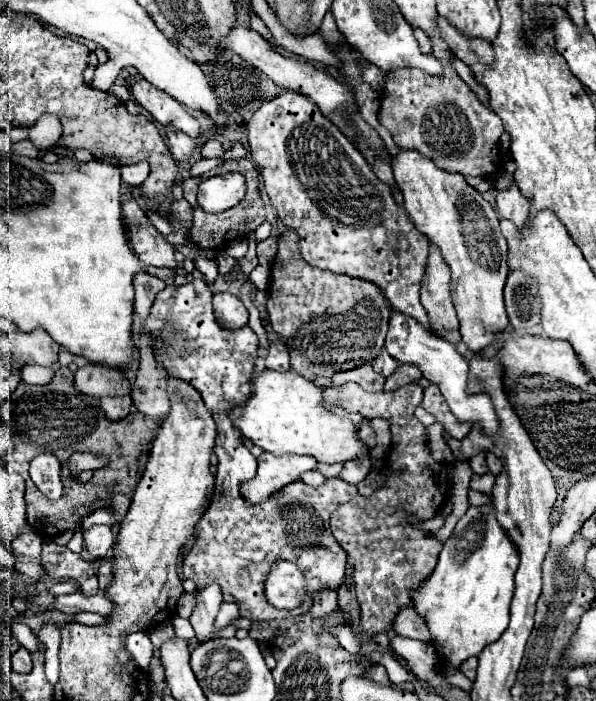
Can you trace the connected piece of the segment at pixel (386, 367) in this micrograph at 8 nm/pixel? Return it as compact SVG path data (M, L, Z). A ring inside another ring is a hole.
M382 350L380 356L378 356L378 360L374 360L372 364L374 364L374 370L376 370L378 374L382 374L384 378L388 378L390 372L398 366L398 362L396 362L396 360L386 352L386 350Z

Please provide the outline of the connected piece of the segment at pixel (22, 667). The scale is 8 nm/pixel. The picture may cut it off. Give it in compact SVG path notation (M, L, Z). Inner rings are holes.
M20 646L20 650L12 656L12 666L14 666L14 672L30 672L32 670L30 652L24 646Z

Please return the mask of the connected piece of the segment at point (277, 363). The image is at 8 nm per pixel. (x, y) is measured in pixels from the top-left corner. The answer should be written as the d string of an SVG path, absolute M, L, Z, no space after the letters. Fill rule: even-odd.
M272 342L270 344L270 354L266 356L266 368L268 370L276 370L276 372L290 370L288 348L286 348L284 342Z

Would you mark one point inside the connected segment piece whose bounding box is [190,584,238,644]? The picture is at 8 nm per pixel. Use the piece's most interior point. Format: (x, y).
(209, 599)

